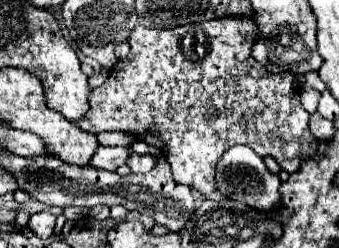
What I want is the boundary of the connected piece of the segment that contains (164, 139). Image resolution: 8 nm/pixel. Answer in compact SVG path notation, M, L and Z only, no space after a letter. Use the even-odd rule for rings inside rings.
M218 17L218 19L210 19L210 21L202 21L202 23L192 23L192 25L182 25L182 27L176 27L176 29L166 29L166 31L158 31L158 29L148 29L148 27L142 27L138 25L128 43L130 43L130 53L126 59L120 59L112 71L110 71L110 77L106 79L104 85L96 87L92 93L90 93L90 111L88 111L88 117L84 117L84 121L78 121L76 125L80 125L84 131L88 133L102 133L102 131L124 131L124 133L134 133L140 141L148 143L148 145L154 145L162 151L162 155L168 159L168 163L172 165L172 175L178 183L182 185L188 185L188 187L194 187L198 189L200 193L204 195L210 195L214 191L214 185L212 185L212 173L214 173L214 165L220 157L220 153L224 153L224 149L230 149L232 145L248 145L250 149L254 149L256 153L260 153L260 157L266 157L266 155L272 155L278 165L288 171L288 173L296 173L300 169L300 165L312 157L316 157L318 153L318 141L316 137L310 133L308 129L308 119L310 119L310 113L306 113L306 109L302 107L300 103L300 97L298 97L298 91L294 91L294 75L290 72L282 73L270 73L268 69L264 69L264 65L260 65L256 59L252 59L250 55L250 47L252 47L252 41L256 37L256 23L250 19L250 17Z

